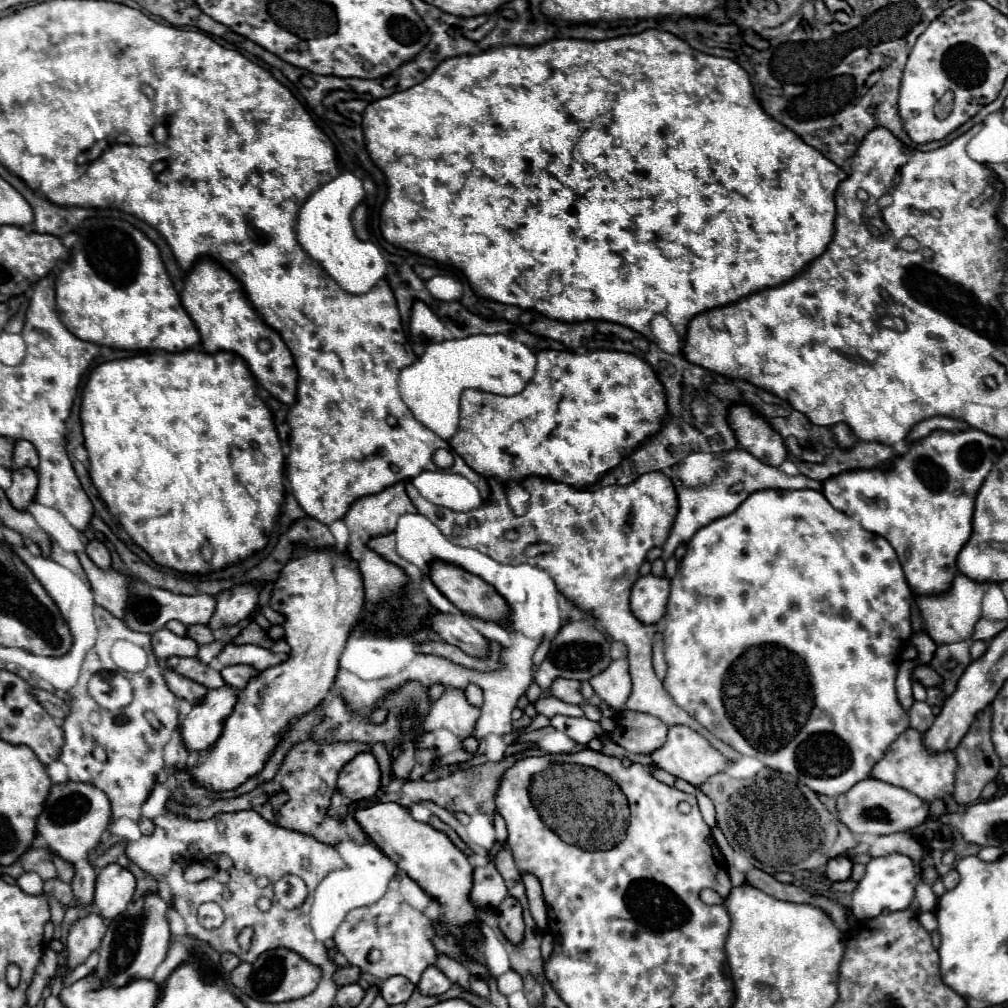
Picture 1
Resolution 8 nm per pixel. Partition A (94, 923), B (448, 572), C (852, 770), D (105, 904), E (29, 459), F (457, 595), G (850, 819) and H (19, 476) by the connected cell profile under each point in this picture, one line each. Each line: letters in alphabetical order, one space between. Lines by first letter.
A
B F
C
D
E
G
H

